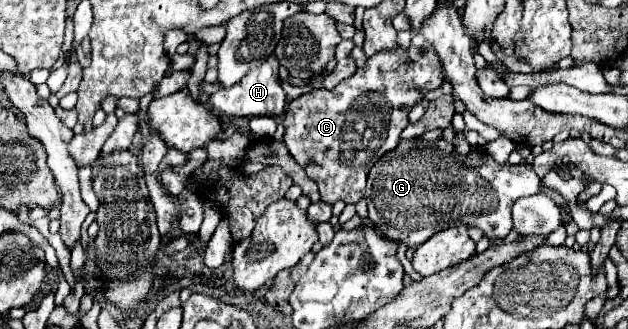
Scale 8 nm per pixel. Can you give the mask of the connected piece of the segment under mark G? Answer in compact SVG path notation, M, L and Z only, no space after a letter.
M410 139L400 141L396 149L386 153L368 173L366 201L368 201L368 219L390 239L404 243L406 247L418 247L422 241L432 237L438 231L448 227L472 225L482 229L488 239L504 239L512 229L512 205L520 197L530 197L540 191L540 177L534 173L532 165L522 161L518 165L500 165L486 151L472 149L468 157L460 155L450 143L442 143L442 149L436 149L434 141Z

